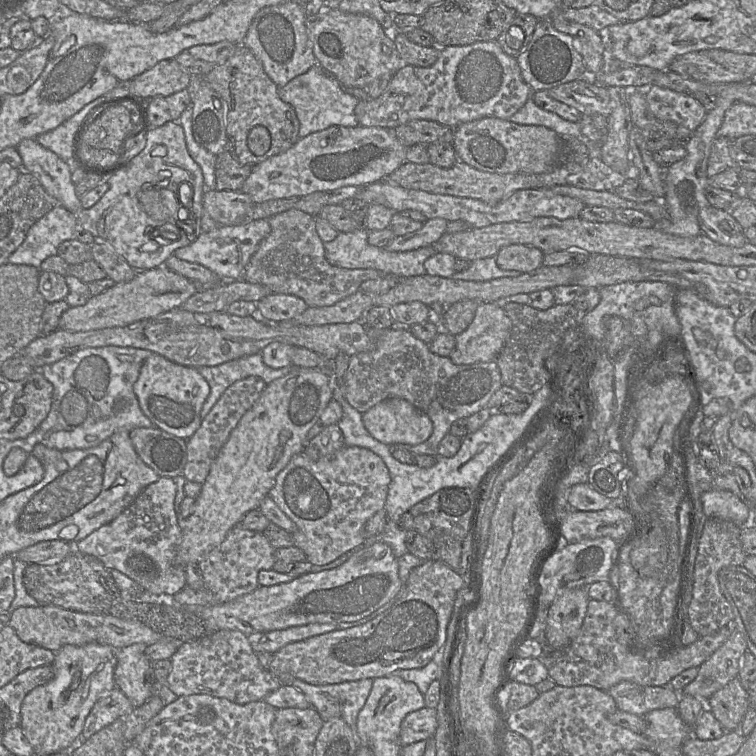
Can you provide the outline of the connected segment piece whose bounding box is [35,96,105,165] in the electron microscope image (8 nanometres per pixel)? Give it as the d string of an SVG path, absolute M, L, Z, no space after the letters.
M101 96L93 100L55 129L38 135L36 141L73 165L72 144L76 131L90 111L104 101Z

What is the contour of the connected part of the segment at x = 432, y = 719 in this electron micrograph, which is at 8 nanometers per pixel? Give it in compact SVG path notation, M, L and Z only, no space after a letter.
M424 706L408 713L401 722L402 746L433 737L437 728L437 710Z

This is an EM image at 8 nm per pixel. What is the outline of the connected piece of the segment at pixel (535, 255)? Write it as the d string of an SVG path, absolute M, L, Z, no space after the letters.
M512 244L503 247L496 255L496 263L503 270L530 272L543 265L544 253L535 247Z

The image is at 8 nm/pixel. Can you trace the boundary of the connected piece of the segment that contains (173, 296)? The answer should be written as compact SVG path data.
M165 266L137 271L135 277L128 282L115 283L104 292L91 296L82 306L70 307L59 320L58 329L72 332L85 332L114 327L126 327L137 322L154 318L162 313L178 309L193 294L197 292L197 284L186 277L169 270Z

